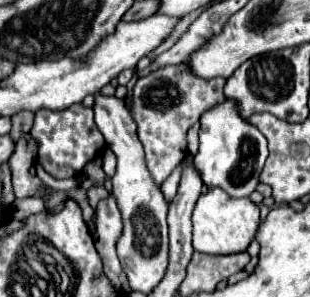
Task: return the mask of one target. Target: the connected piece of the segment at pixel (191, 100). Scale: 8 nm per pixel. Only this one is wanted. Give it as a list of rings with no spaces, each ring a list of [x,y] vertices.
[[[169,64],[139,78],[131,94],[131,114],[137,124],[137,136],[145,148],[145,162],[157,186],[179,166],[187,154],[187,130],[211,106],[223,102],[225,78],[199,78],[187,64]]]

